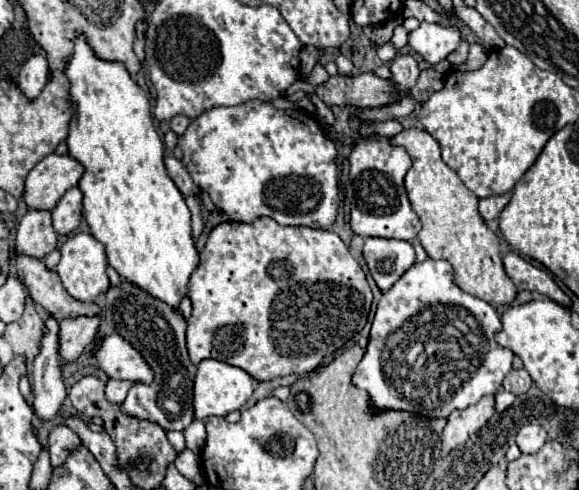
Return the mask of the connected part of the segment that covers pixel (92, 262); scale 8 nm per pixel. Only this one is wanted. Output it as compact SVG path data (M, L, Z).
M75 234L67 238L67 242L61 246L61 260L57 264L57 274L65 290L79 302L93 302L99 294L107 292L109 278L107 278L105 268L107 268L105 248L91 234Z

